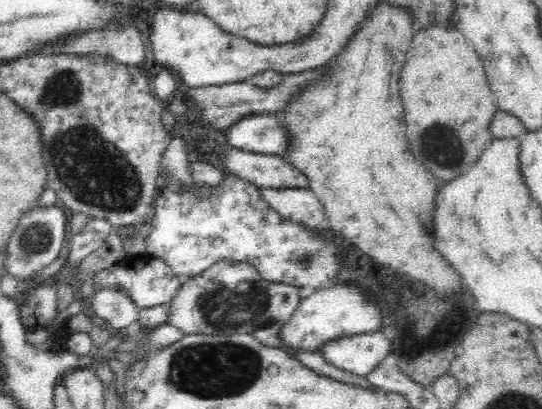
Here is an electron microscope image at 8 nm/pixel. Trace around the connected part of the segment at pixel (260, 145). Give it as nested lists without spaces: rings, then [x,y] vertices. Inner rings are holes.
[[[275,114],[243,117],[225,129],[225,137],[231,147],[249,153],[281,156],[287,147],[287,132]]]

